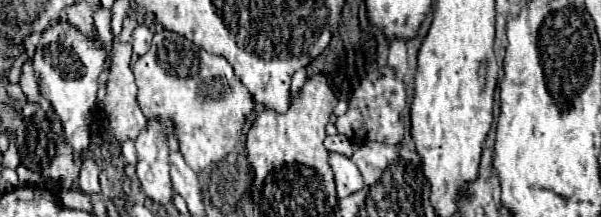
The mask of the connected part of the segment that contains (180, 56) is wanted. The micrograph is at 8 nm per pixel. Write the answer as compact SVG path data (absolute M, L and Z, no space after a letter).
M161 30L153 36L151 50L145 56L139 56L137 62L133 64L133 74L137 82L139 108L147 118L161 118L161 120L171 118L175 122L179 136L179 150L185 156L185 162L195 172L207 168L213 162L223 160L237 146L239 136L243 134L245 118L253 110L253 98L249 90L241 84L241 80L235 76L233 66L223 56L209 54L203 48L189 42L187 38L169 30Z

